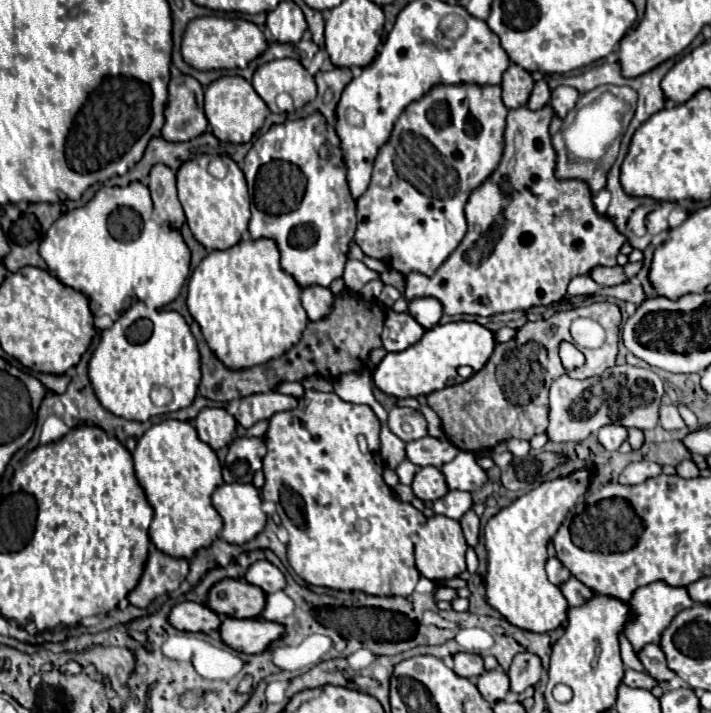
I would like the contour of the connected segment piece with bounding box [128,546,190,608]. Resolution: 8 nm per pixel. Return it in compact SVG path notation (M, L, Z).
M150 546L150 556L146 560L144 574L136 588L128 594L128 602L146 608L156 596L176 590L186 578L188 568L190 564L186 558L174 558L160 552L156 546Z

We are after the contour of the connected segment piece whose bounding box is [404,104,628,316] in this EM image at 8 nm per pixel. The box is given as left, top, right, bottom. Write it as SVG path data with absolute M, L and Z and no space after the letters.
M528 106L508 112L504 154L498 168L472 190L466 204L468 234L460 246L446 258L446 262L432 274L410 272L406 274L404 298L432 296L442 302L446 314L476 314L492 316L510 310L528 310L534 306L548 306L566 296L568 282L574 276L590 274L596 266L616 266L616 256L628 238L614 226L614 222L594 208L588 182L556 178L556 150L550 136L550 120L554 116L552 106L530 110Z

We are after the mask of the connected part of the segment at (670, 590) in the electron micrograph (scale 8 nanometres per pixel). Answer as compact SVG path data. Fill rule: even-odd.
M662 580L658 582L652 582L648 586L642 586L634 592L634 596L630 598L630 604L632 604L632 610L634 614L638 612L638 618L634 618L632 622L626 624L624 628L624 634L626 638L632 642L634 650L640 650L644 644L650 644L650 642L658 642L660 640L660 634L664 632L664 628L670 624L672 616L676 616L680 610L684 608L690 608L694 602L692 598L688 596L686 588L684 586L670 586Z

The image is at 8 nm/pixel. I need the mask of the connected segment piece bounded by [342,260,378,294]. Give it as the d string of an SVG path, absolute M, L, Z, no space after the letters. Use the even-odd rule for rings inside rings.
M348 260L342 278L344 278L344 282L346 282L346 288L356 294L366 282L378 278L378 272L370 270L370 268L368 268L364 262L360 262L360 260Z

